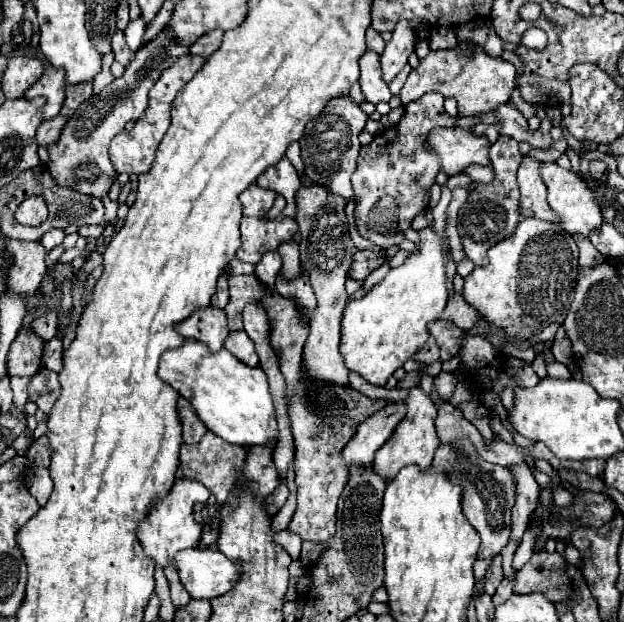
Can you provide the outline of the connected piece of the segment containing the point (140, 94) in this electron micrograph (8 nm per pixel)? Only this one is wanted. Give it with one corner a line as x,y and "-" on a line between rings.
169,28
157,34
153,40
143,44
121,78
115,78
107,84
99,94
93,94
85,100
73,118
65,124
65,130
53,146
49,146
49,172
53,172
55,182
61,182
67,188
73,188
81,194
89,194
93,198
107,198
113,184
117,184
117,172
109,160
109,142
125,128
129,120
139,120
147,110
149,90
159,80
161,72
173,66
173,62
181,56
189,54
189,46
181,44

